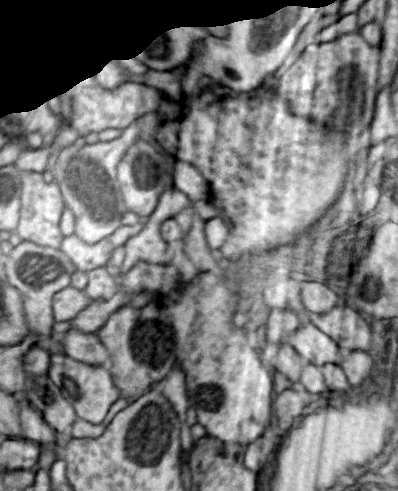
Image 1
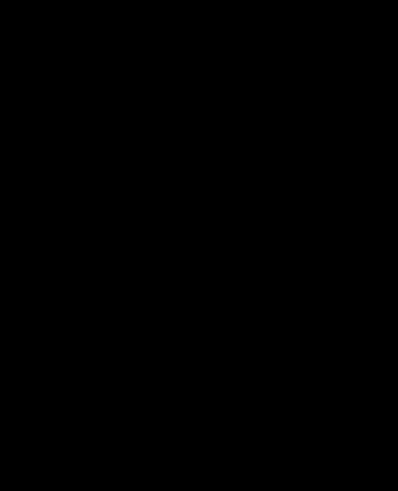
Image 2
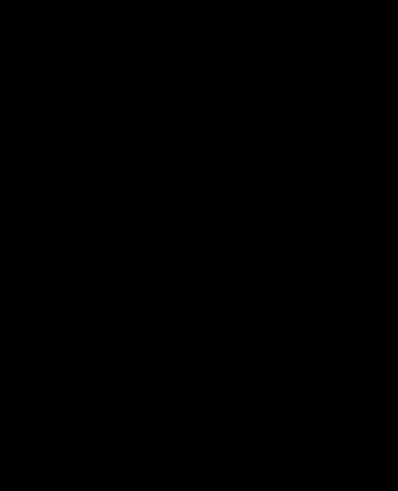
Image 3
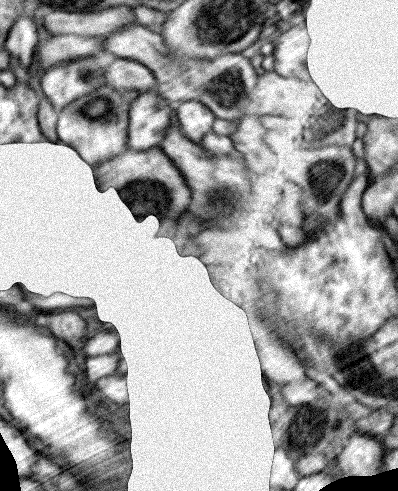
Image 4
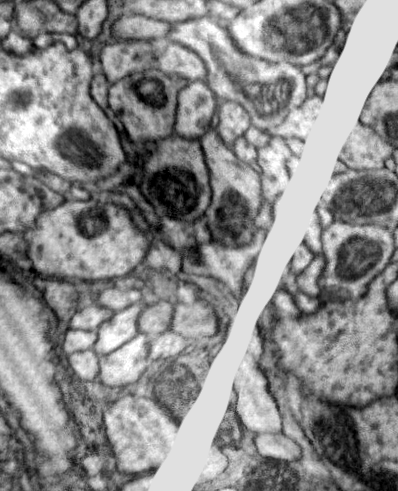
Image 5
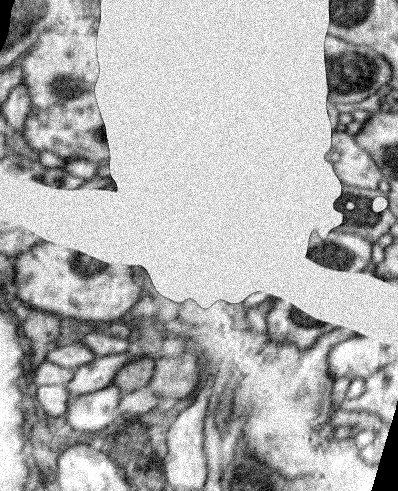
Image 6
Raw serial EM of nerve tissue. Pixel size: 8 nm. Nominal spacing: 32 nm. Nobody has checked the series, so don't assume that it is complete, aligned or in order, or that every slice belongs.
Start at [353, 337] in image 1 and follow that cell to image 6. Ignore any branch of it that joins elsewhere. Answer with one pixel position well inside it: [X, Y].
[93, 413]

